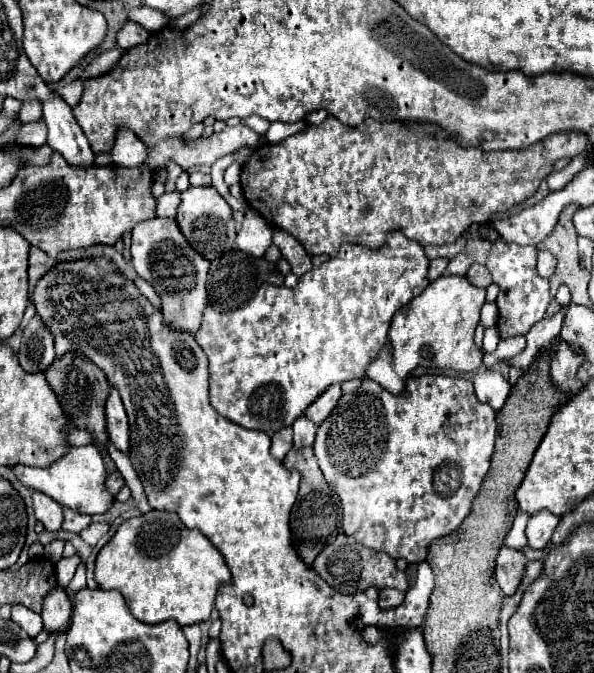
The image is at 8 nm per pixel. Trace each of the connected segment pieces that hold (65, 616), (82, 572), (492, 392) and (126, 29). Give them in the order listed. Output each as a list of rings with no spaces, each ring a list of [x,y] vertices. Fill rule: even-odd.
[[[56,587],[52,593],[48,593],[48,597],[44,599],[44,607],[42,607],[42,621],[44,621],[44,629],[50,635],[62,633],[70,621],[70,601],[66,601],[66,591],[62,587]]]
[[[80,563],[78,569],[76,569],[74,579],[72,579],[70,585],[68,585],[68,591],[78,591],[78,589],[82,589],[84,585],[86,585],[86,565]]]
[[[480,371],[474,377],[474,389],[478,395],[478,401],[488,403],[494,411],[500,411],[508,393],[510,385],[498,371]]]
[[[128,21],[120,31],[118,31],[118,45],[128,51],[134,45],[140,45],[142,41],[146,41],[146,37],[150,37],[150,31],[146,31],[140,23]]]

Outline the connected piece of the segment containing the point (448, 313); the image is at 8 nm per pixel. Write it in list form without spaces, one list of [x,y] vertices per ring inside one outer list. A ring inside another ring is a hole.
[[[442,275],[432,281],[410,305],[404,305],[392,317],[392,327],[388,333],[392,353],[380,353],[374,363],[370,363],[366,377],[378,381],[390,393],[400,393],[404,381],[416,367],[444,369],[456,373],[474,373],[482,365],[484,351],[476,349],[472,337],[480,321],[480,307],[484,305],[484,289],[474,287],[466,277]]]

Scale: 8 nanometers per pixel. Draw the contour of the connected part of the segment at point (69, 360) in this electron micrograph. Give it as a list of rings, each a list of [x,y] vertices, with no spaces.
[[[66,353],[64,357],[56,359],[48,369],[46,369],[46,381],[52,387],[52,391],[56,393],[62,411],[66,415],[66,419],[76,427],[76,429],[86,429],[92,437],[94,437],[94,445],[100,449],[100,453],[104,455],[104,465],[108,473],[116,471],[114,461],[108,455],[108,433],[106,433],[106,417],[104,417],[104,405],[106,405],[106,397],[110,393],[110,385],[104,377],[104,373],[92,365],[86,357],[78,355],[78,353]]]

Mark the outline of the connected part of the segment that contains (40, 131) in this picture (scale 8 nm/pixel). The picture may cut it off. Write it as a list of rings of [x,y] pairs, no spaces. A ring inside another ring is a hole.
[[[44,121],[22,125],[20,135],[18,135],[16,141],[20,145],[42,145],[42,143],[46,143],[46,125],[44,125]]]

